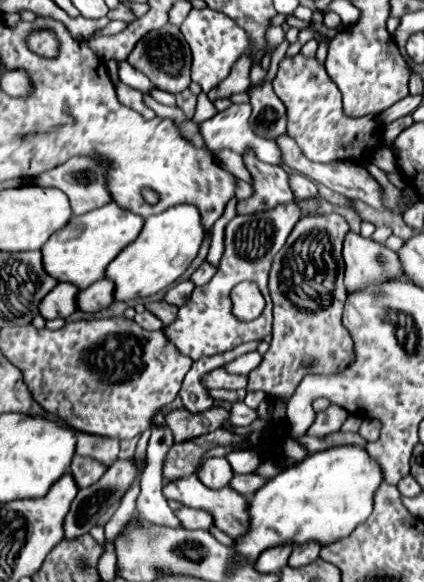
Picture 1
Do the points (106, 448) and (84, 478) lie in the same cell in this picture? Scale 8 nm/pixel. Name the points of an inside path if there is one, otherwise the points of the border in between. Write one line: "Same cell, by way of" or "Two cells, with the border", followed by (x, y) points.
Two cells, with the border (75, 454), (96, 459), (96, 461), (100, 461), (100, 463), (104, 463), (104, 465), (107, 466)

